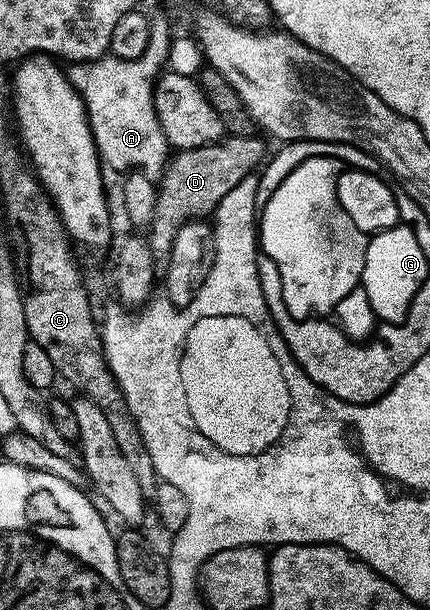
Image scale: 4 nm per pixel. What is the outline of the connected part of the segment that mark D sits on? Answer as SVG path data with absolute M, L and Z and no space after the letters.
M230 135L224 137L222 142L204 145L203 148L187 149L176 151L169 159L168 165L161 175L157 184L157 196L155 204L155 214L152 217L152 224L147 228L149 247L152 252L153 268L157 277L163 278L170 267L171 248L174 247L175 236L179 234L179 229L186 222L201 220L208 217L215 208L221 206L223 197L239 184L247 175L254 173L266 159L264 142L256 135L239 137Z

